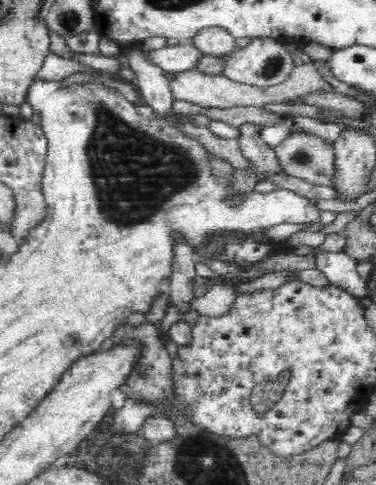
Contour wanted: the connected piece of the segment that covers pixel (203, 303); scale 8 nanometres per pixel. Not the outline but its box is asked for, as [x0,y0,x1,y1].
[190,284,236,317]

